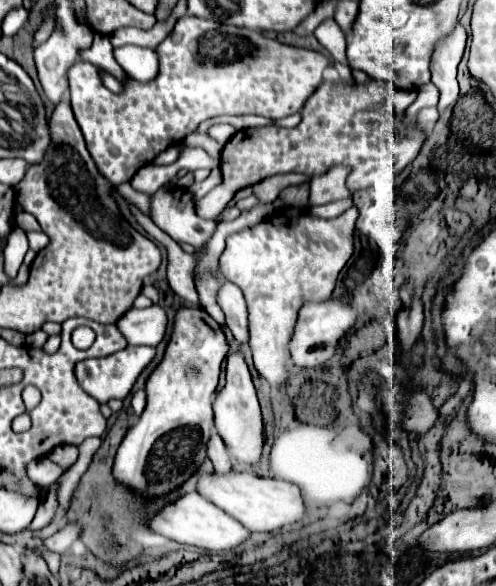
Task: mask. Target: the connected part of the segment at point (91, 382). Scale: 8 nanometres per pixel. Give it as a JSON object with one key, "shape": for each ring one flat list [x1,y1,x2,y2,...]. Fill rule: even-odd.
{"shape":[[128,346,120,352,114,352,112,356,104,356,104,358,90,358,90,360,82,360,80,364,76,364,76,378,80,382,80,386,92,396,96,398,100,404,108,402,110,398,120,398,124,400,132,386,136,384,136,378,140,376,140,372,152,362,152,358,156,356,156,348,152,346]]}

